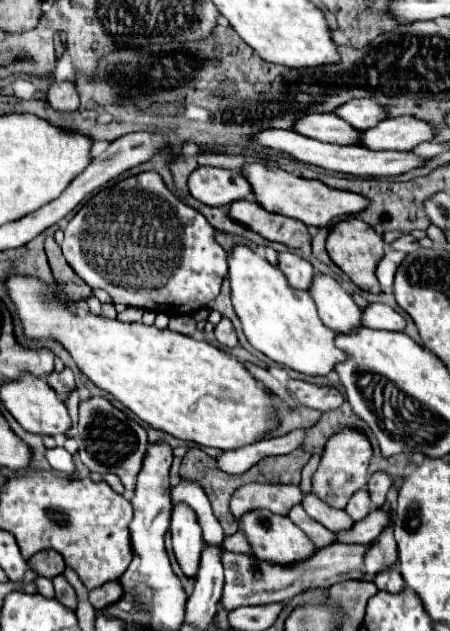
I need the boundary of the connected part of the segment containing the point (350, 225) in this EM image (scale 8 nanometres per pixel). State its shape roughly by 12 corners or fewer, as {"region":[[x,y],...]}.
{"region":[[358,218],[338,222],[330,260],[366,292],[380,294],[382,236]]}

